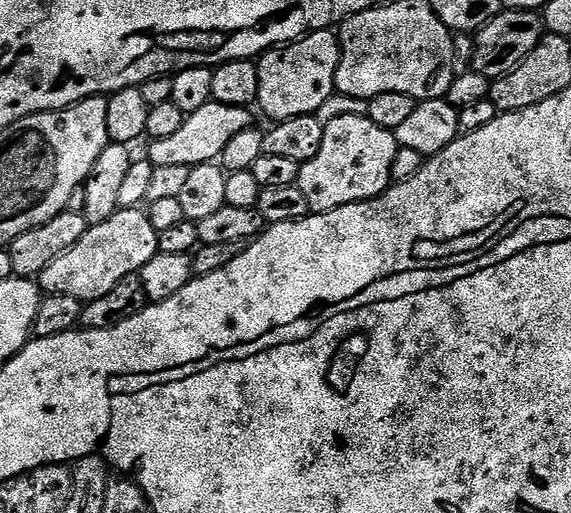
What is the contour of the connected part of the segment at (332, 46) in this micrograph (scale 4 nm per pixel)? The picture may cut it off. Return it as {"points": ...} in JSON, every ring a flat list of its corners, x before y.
{"points":[[320,29,287,45,268,49,257,61,259,95,257,105,274,122,299,115,316,114,323,103,337,93,337,72,341,62,341,38,333,29]]}

